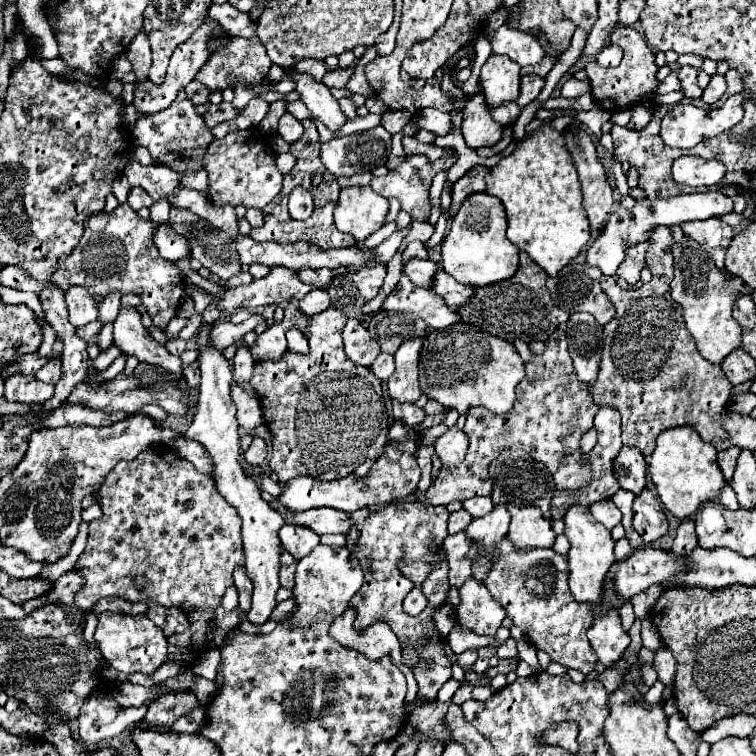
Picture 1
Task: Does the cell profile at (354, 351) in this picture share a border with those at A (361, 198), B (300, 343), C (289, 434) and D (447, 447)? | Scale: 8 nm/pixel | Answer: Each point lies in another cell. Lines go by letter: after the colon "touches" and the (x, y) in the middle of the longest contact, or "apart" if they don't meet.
A: apart
B: apart
C: touches (345, 351)
D: apart

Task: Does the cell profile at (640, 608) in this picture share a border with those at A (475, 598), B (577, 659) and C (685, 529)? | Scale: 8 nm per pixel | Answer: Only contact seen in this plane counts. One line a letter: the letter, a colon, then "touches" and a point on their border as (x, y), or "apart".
A: apart
B: apart
C: apart

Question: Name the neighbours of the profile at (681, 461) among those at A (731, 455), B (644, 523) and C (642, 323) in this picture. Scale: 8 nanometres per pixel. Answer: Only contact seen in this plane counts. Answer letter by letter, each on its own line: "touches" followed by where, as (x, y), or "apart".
A: touches (720, 468)
B: touches (660, 502)
C: touches (681, 426)

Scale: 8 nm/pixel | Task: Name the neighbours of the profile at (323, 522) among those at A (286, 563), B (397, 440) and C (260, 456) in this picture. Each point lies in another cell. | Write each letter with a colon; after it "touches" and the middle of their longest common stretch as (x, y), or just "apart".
A: apart
B: touches (322, 507)
C: apart

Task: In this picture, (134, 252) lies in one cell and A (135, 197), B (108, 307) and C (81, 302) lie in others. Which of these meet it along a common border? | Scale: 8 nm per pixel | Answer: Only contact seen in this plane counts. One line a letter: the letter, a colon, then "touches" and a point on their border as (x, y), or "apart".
A: touches (131, 206)
B: touches (112, 290)
C: touches (82, 287)

